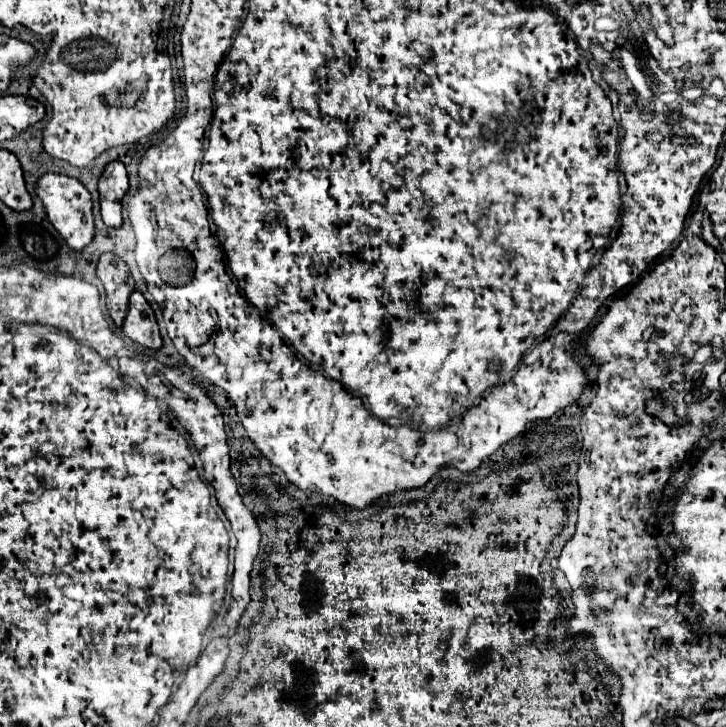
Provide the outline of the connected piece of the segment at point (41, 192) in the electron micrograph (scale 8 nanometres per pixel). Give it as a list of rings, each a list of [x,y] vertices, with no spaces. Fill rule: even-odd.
[[[45,173],[37,181],[35,191],[37,191],[39,199],[45,205],[49,221],[63,235],[63,239],[67,241],[67,245],[71,249],[83,249],[85,245],[89,245],[93,241],[95,225],[93,225],[93,213],[91,213],[91,195],[83,187],[83,183],[79,183],[75,177],[57,175],[57,173]]]

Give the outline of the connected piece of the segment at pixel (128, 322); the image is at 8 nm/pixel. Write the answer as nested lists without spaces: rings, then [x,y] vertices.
[[[133,291],[131,299],[129,299],[129,309],[127,309],[125,323],[121,329],[131,341],[135,341],[147,349],[161,347],[161,335],[159,335],[159,327],[155,321],[155,313],[139,291]]]

